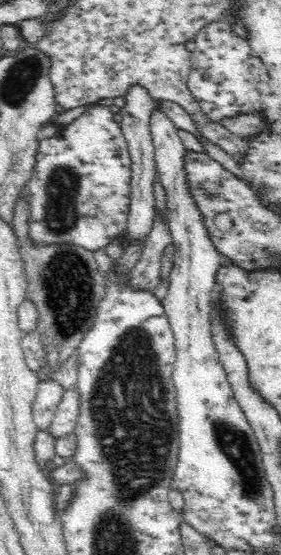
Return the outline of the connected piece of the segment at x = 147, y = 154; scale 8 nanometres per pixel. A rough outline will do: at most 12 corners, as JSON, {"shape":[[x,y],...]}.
{"shape":[[133,87],[119,109],[132,162],[126,231],[151,233],[156,201],[151,116],[157,100]]}

